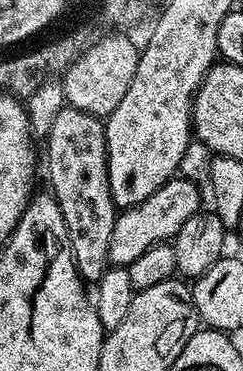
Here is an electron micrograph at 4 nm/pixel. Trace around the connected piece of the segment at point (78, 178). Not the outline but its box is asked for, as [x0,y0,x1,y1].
[45,108,116,283]

